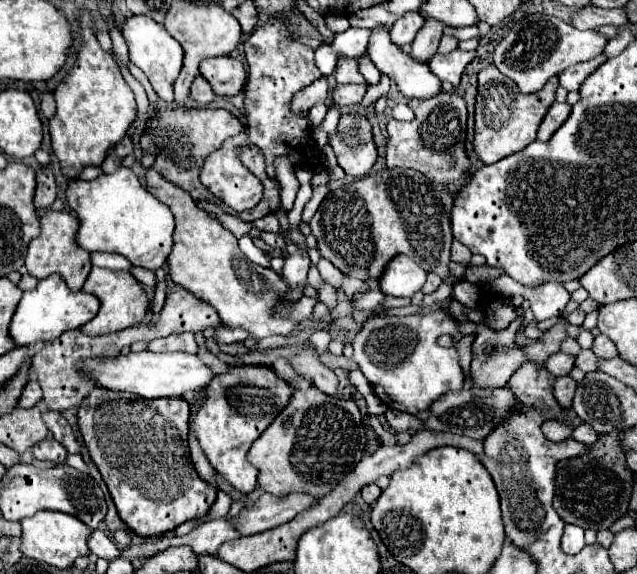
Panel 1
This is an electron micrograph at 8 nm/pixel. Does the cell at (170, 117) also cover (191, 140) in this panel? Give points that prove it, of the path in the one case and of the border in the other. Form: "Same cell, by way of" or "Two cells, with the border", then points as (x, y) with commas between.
Same cell, by way of (184, 124)

